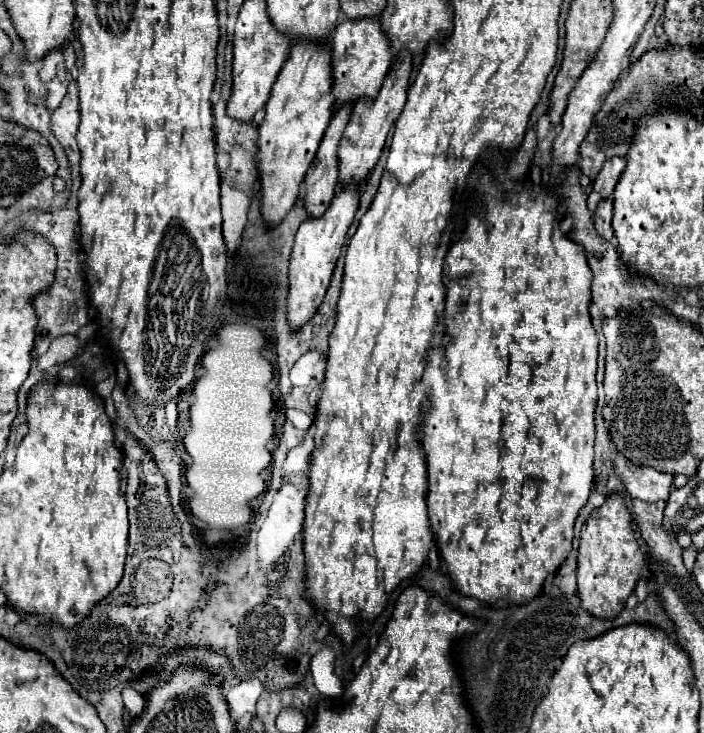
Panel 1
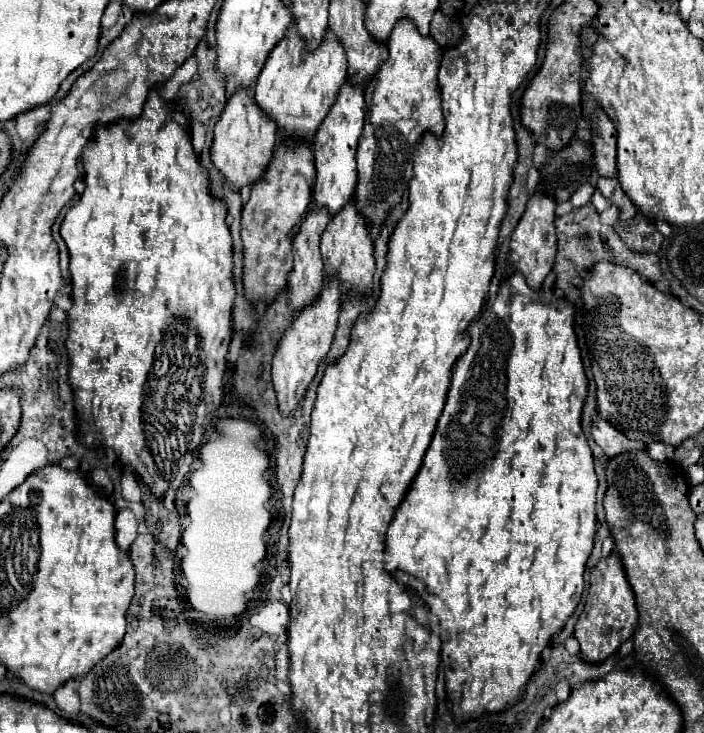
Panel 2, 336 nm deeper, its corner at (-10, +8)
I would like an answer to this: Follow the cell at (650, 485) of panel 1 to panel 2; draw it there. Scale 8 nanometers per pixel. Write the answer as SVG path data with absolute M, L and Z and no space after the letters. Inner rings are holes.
M593 418L591 422L591 436L593 440L603 448L607 456L617 456L619 452L627 450L645 450L647 446L639 440L629 440L623 432L619 432L609 420L603 418Z

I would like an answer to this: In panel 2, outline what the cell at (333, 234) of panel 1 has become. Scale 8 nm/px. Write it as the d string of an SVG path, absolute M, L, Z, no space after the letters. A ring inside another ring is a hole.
M331 276L325 278L325 286L323 292L319 294L319 300L313 306L307 306L307 310L299 312L297 318L293 318L291 326L287 328L285 336L281 338L281 344L273 356L273 388L277 394L279 412L283 416L289 416L299 406L309 384L317 374L321 360L327 356L333 344L339 318L339 298L341 292L337 288L337 280Z

